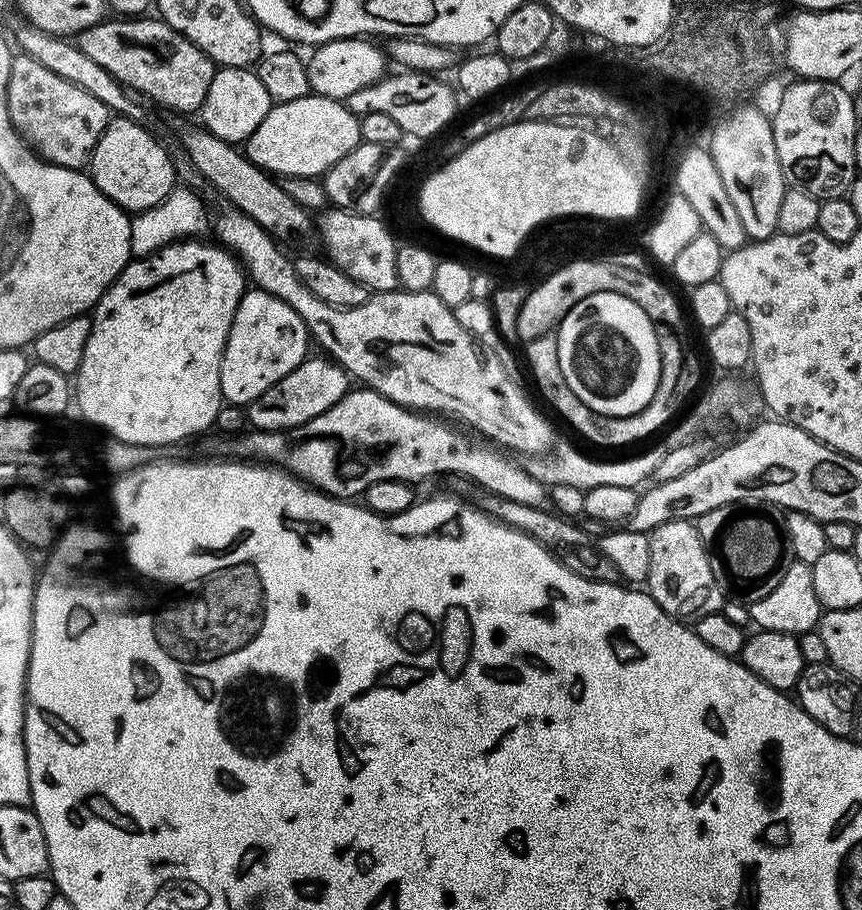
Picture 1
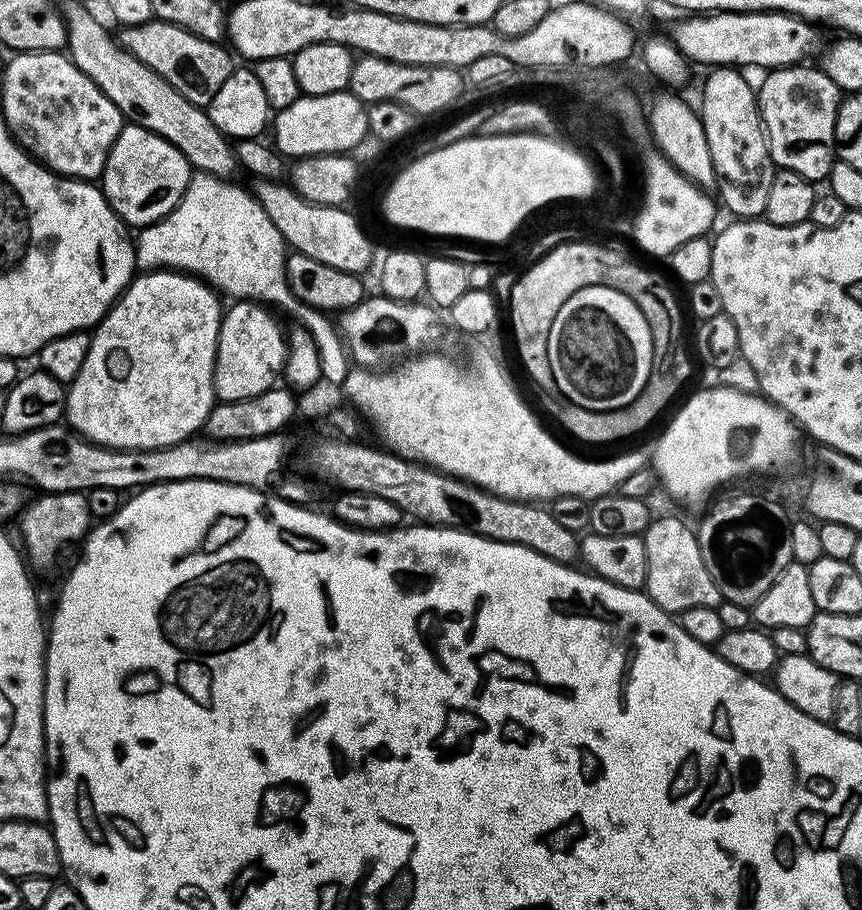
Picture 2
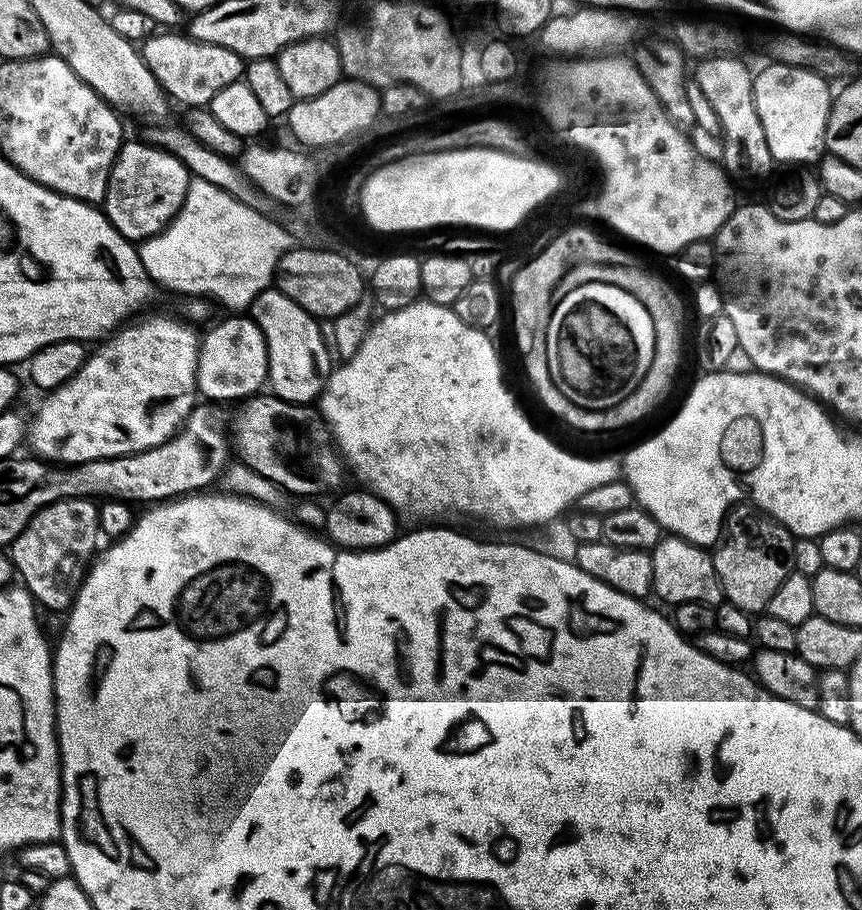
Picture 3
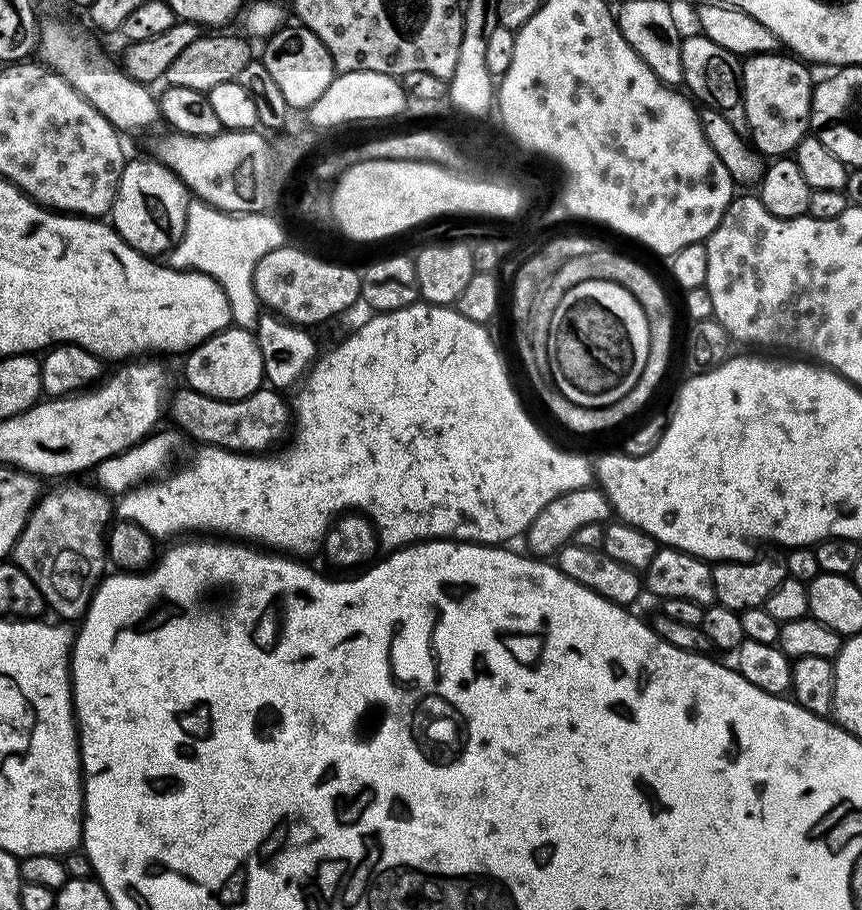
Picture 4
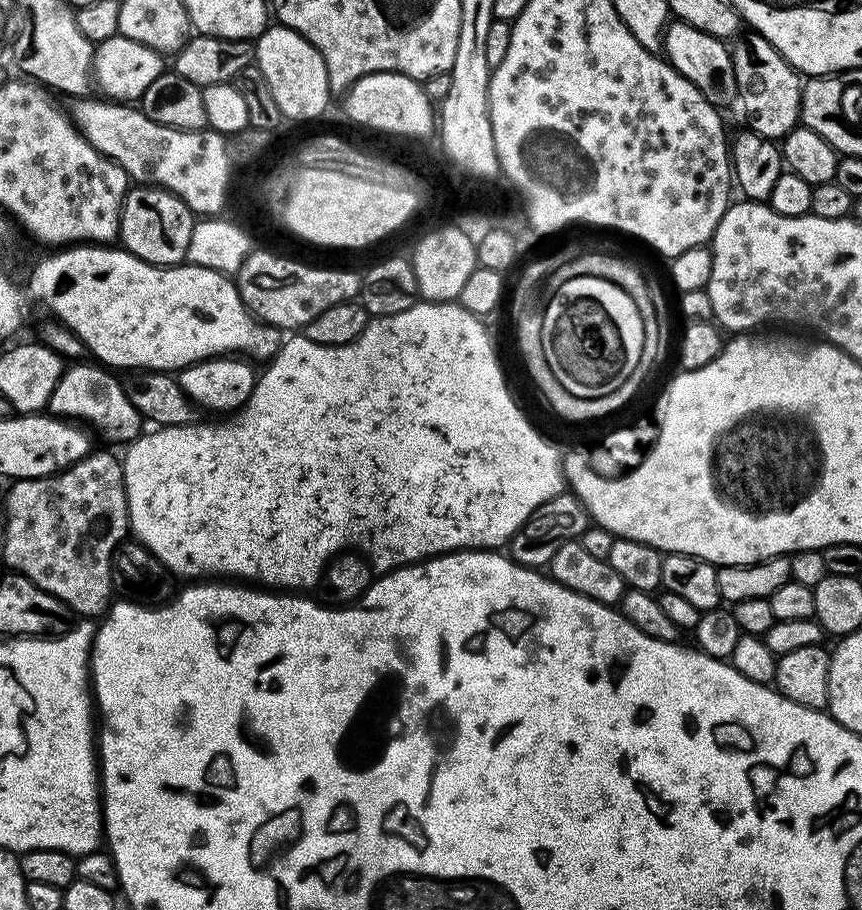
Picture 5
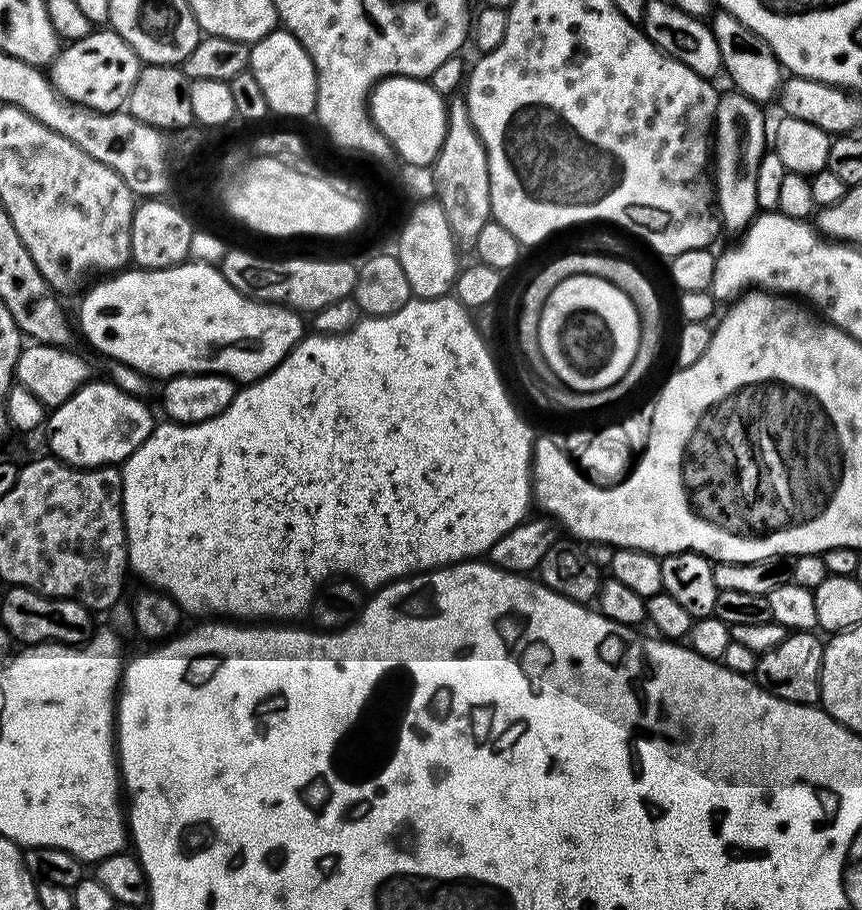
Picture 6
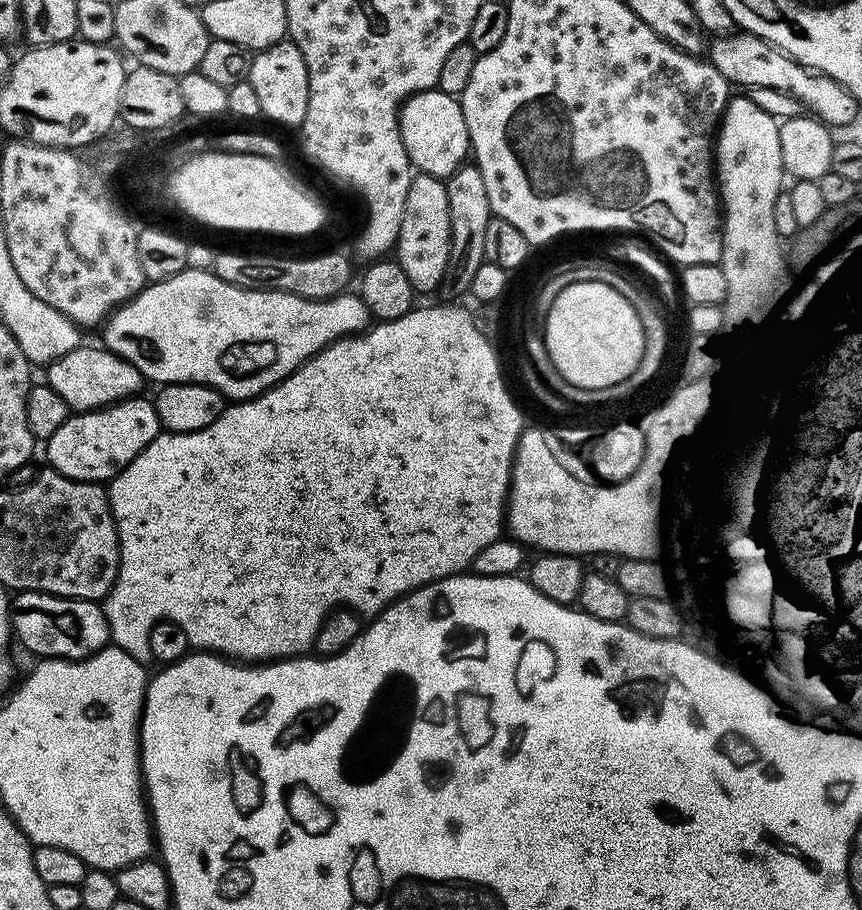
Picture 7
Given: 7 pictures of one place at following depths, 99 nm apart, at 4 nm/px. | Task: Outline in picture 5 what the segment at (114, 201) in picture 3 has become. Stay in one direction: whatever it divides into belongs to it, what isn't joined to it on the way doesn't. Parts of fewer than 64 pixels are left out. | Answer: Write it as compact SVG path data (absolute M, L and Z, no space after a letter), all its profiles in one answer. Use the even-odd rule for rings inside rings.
M132 186L124 195L120 211L119 243L125 252L153 266L179 266L188 259L190 234L197 217L172 192L155 186Z

